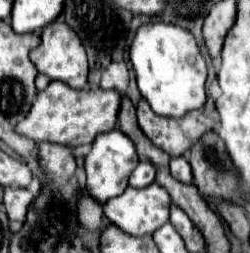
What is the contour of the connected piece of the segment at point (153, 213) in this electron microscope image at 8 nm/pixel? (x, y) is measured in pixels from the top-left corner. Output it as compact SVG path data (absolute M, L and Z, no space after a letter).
M156 182L146 188L128 186L122 196L104 204L106 218L132 236L152 234L168 222L170 196Z

